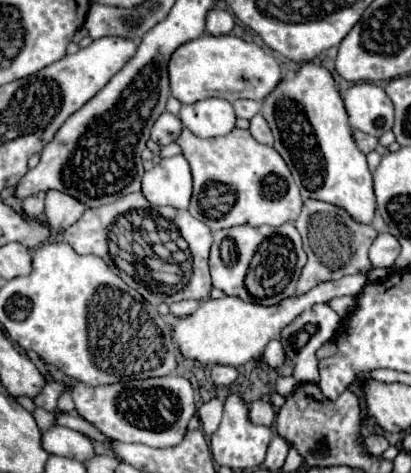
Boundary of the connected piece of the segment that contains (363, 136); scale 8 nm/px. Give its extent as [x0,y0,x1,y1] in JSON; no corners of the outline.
[354,131,378,153]

